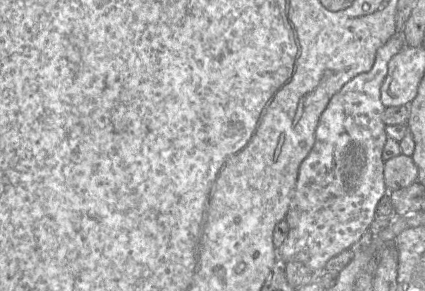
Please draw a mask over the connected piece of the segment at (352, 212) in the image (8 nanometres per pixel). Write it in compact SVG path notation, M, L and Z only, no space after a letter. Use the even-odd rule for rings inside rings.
M396 32L377 50L372 68L348 81L322 112L314 145L299 166L285 217L288 235L278 249L280 263L299 261L313 271L321 271L328 260L349 249L369 229L379 201L389 192L382 158L388 136L383 122L386 107L381 102L381 85L389 61L404 45L402 33Z

